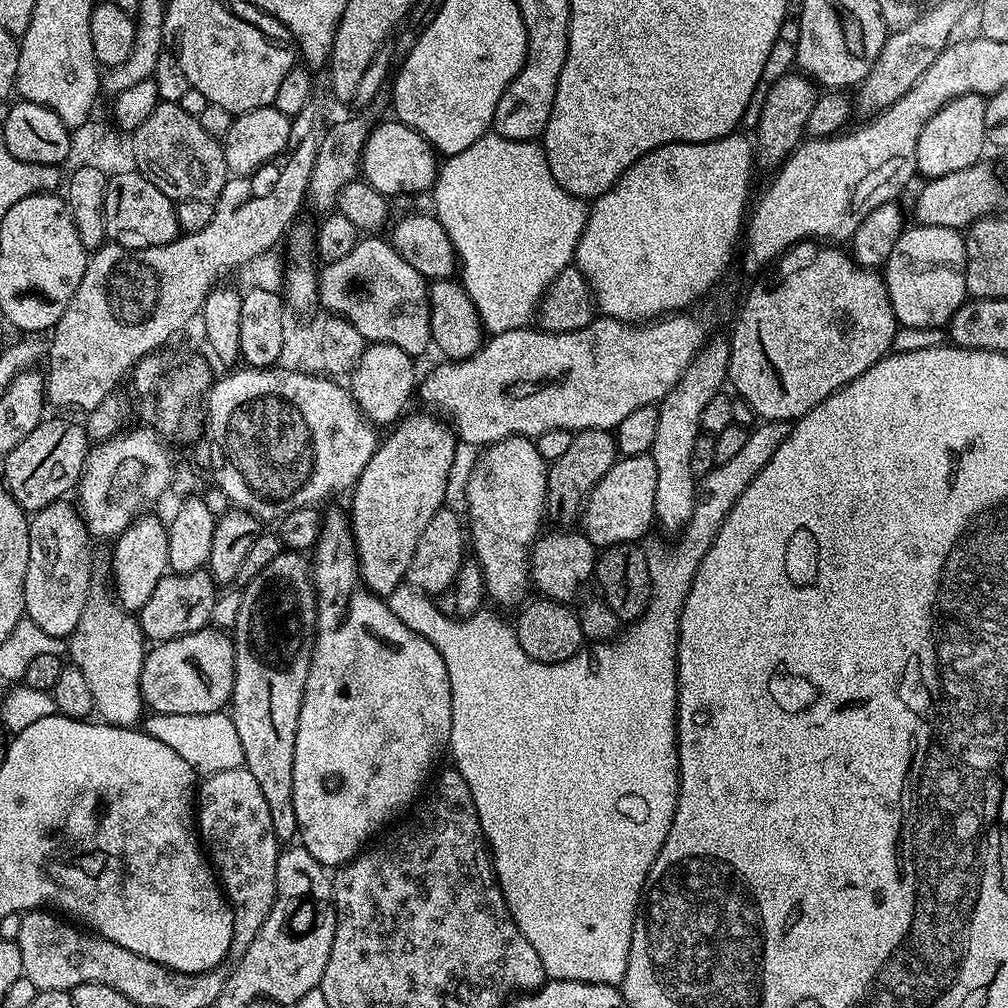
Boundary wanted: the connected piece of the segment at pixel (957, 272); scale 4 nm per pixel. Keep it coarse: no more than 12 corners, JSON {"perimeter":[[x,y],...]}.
{"perimeter":[[905,227],[882,275],[897,325],[943,329],[969,299],[955,228]]}

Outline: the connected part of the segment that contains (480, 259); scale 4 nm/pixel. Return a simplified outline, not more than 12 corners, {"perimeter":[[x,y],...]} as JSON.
{"perimeter":[[478,138],[431,196],[485,333],[529,327],[589,205],[536,140]]}

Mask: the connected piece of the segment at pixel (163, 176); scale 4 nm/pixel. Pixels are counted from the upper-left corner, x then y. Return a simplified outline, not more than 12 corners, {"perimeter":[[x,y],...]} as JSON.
{"perimeter":[[162,102],[131,133],[135,171],[173,202],[214,202],[223,143]]}

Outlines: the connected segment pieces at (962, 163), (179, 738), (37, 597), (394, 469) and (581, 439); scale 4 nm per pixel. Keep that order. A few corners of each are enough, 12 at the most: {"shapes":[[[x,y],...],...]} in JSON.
{"shapes":[[[956,96],[918,134],[928,180],[981,163],[986,100]],[[227,711],[162,714],[143,731],[196,773],[243,765]],[[67,499],[31,513],[26,616],[67,638],[93,591]],[[401,419],[350,492],[360,576],[386,598],[446,504],[458,437]],[[606,428],[575,433],[548,466],[546,512],[577,519],[618,459]]]}

